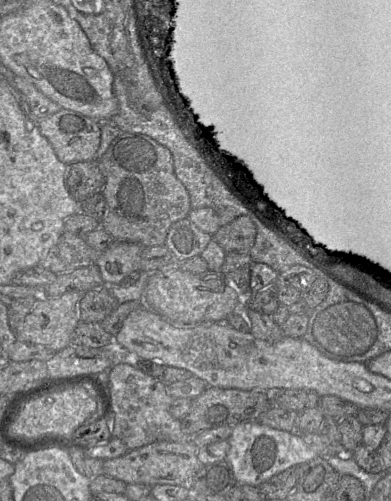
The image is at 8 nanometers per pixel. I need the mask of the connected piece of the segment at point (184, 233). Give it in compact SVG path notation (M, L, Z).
M185 218L171 226L164 245L178 262L184 262L201 256L211 240L211 235L202 232Z

